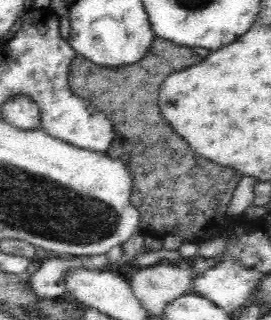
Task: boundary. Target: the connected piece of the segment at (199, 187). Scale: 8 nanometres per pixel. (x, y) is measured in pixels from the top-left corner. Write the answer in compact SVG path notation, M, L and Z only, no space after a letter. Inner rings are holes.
M156 37L145 58L129 66L99 66L82 56L76 55L69 70L69 86L72 92L76 96L87 99L106 118L112 120L116 137L108 152L111 158L113 158L113 154L123 154L119 158L125 162L129 173L133 174L134 186L131 202L141 215L139 230L149 230L149 232L157 234L159 238L178 236L182 238L183 243L195 244L217 238L223 232L235 230L243 224L245 218L244 214L233 215L227 211L231 200L233 200L233 192L236 191L243 176L233 167L217 166L215 162L209 162L205 157L201 158L173 128L165 126L158 110L157 86L161 86L161 78L165 78L165 74L173 74L175 70L181 70L181 66L185 66L185 68L195 66L199 60L201 58L191 48L175 45L171 41ZM169 152L183 152L183 154L175 154L173 158L169 158Z

